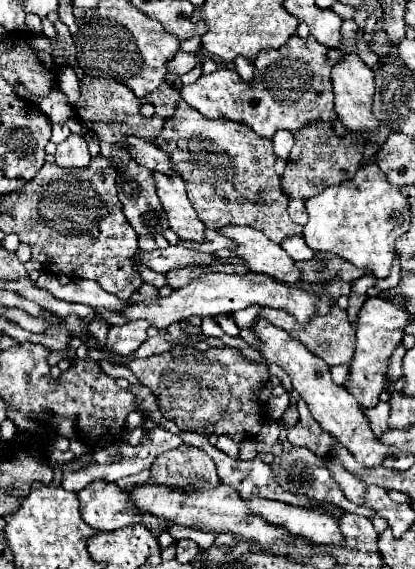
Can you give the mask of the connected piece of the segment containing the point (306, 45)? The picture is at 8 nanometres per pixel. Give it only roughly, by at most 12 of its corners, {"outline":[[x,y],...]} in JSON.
{"outline":[[293,35],[233,69],[185,85],[209,119],[263,139],[319,121],[335,129],[331,69],[347,53],[379,57],[363,37],[329,49]]}

